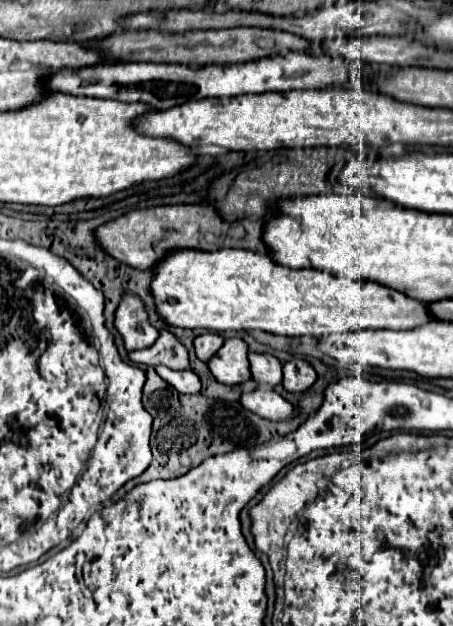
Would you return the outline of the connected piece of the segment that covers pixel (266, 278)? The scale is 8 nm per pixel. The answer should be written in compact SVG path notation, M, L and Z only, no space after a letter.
M223 248L215 252L201 250L175 250L153 270L155 278L151 292L157 304L157 312L167 324L179 328L205 328L213 332L225 330L263 330L281 336L327 336L333 332L357 332L357 330L411 330L431 322L427 304L409 298L393 288L385 288L377 282L349 282L335 274L313 270L313 268L285 268L275 264L269 254L251 250Z

